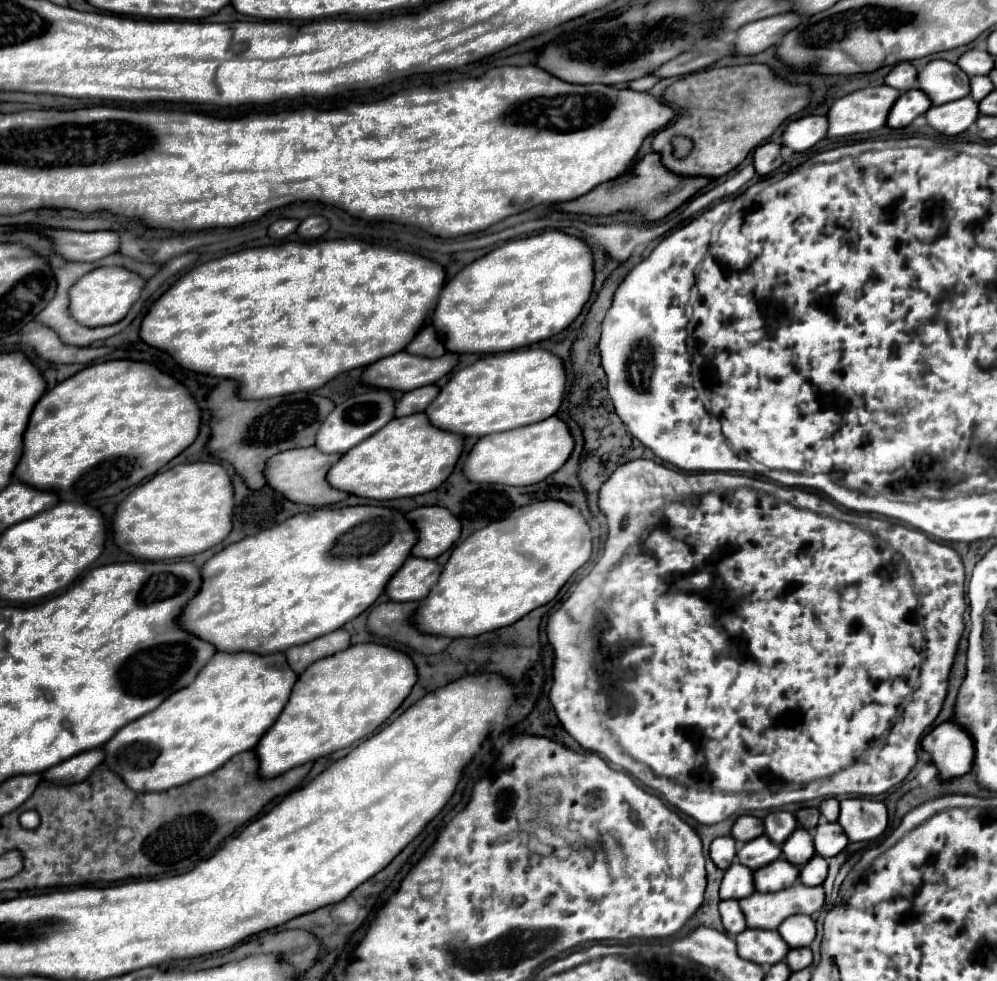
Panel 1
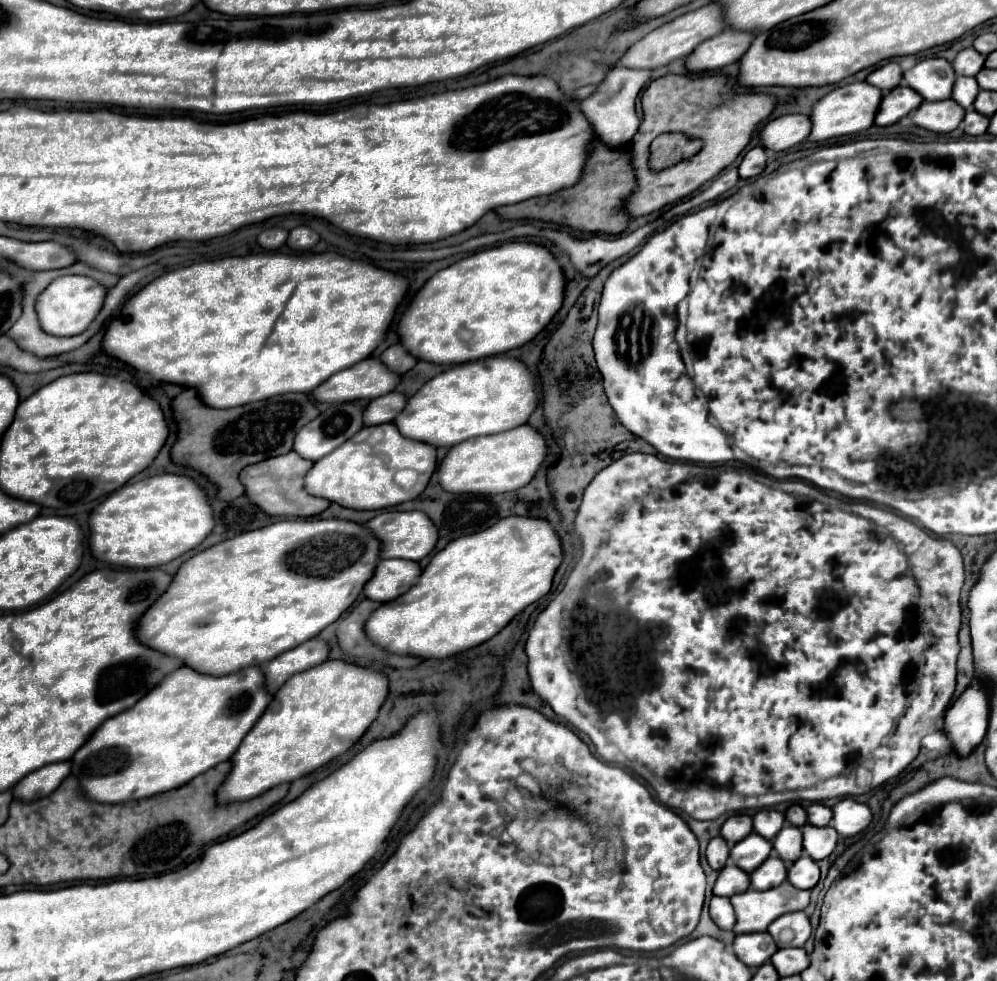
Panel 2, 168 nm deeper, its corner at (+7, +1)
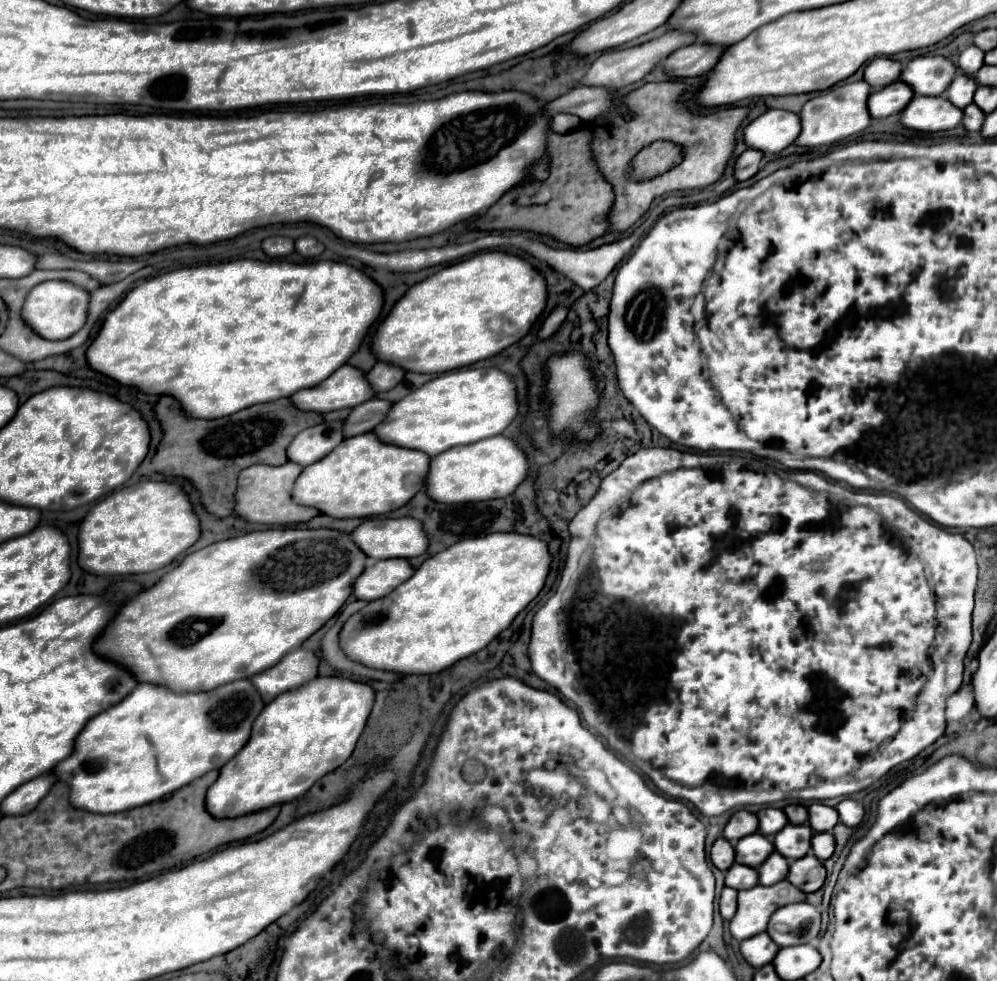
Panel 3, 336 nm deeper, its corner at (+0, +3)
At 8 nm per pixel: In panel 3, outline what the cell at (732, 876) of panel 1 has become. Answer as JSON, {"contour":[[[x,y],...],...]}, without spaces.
{"contour":[[[733,864],[725,874],[725,886],[735,890],[747,890],[757,886],[757,870],[743,864]]]}

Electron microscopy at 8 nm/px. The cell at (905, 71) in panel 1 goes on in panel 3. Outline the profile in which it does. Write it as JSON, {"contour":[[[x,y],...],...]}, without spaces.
{"contour":[[[875,58],[865,68],[865,80],[875,90],[881,90],[881,88],[897,82],[901,78],[901,70],[903,70],[903,66],[891,58]]]}

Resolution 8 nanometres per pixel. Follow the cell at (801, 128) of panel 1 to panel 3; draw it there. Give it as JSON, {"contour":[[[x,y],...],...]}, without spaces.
{"contour":[[[767,110],[743,130],[743,136],[747,146],[761,152],[777,154],[791,146],[799,132],[801,132],[799,114],[787,110]]]}

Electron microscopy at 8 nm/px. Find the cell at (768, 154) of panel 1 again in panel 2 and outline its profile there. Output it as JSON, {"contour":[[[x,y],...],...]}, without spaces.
{"contour":[[[756,146],[744,154],[738,166],[738,174],[740,178],[754,178],[764,170],[764,166],[766,166],[766,152],[762,146]]]}

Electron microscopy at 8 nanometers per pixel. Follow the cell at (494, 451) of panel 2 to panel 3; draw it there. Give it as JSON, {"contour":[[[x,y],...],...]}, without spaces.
{"contour":[[[491,436],[463,448],[451,448],[433,458],[427,474],[427,494],[445,504],[481,502],[505,498],[529,476],[529,460],[525,450],[507,436]]]}

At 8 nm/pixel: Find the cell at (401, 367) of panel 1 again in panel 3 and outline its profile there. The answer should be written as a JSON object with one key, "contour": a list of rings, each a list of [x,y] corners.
{"contour":[[[349,364],[335,370],[327,380],[323,380],[323,384],[305,388],[303,392],[295,392],[291,396],[299,408],[319,414],[329,410],[355,408],[371,398],[375,398],[375,390],[371,388],[365,372]]]}

